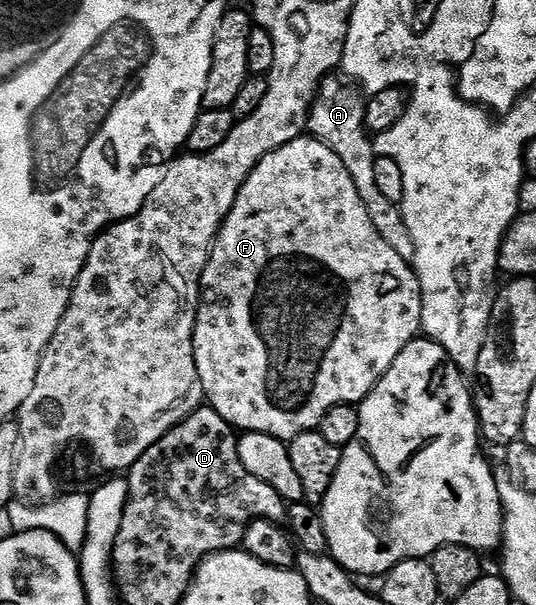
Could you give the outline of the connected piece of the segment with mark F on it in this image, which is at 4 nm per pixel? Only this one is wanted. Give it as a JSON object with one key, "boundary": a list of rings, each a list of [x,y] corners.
{"boundary":[[[310,134],[298,136],[293,142],[285,142],[285,146],[265,154],[265,158],[257,162],[241,186],[237,202],[233,202],[233,210],[229,210],[225,222],[219,228],[219,236],[211,246],[199,287],[199,313],[193,330],[193,358],[197,362],[197,374],[201,378],[206,403],[240,433],[269,434],[284,442],[316,431],[321,418],[325,418],[333,406],[362,404],[363,399],[389,370],[389,366],[393,366],[397,354],[401,354],[401,350],[405,350],[405,346],[409,346],[409,342],[420,335],[423,326],[423,295],[414,267],[408,260],[401,258],[401,254],[397,254],[397,250],[393,250],[389,242],[381,238],[381,234],[377,234],[377,226],[373,226],[369,210],[365,210],[365,202],[361,202],[361,194],[357,194],[357,186],[353,186],[353,178],[349,170],[345,170],[345,162],[341,162],[341,158],[337,158],[337,154],[333,154],[325,142],[316,140]]]}

